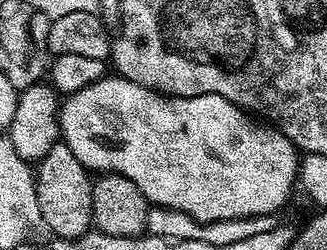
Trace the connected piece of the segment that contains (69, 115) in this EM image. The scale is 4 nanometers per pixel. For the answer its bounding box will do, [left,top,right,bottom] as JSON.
[58,74,300,224]

